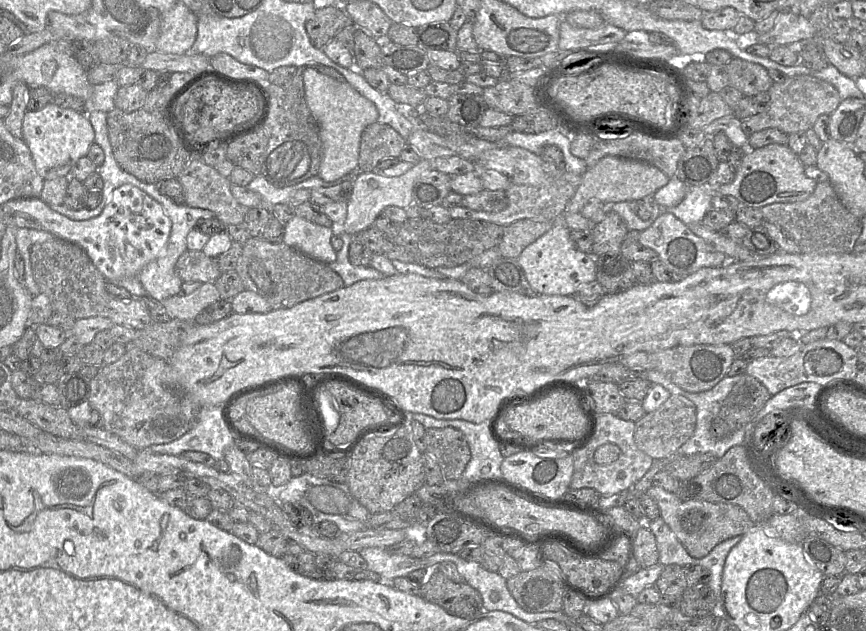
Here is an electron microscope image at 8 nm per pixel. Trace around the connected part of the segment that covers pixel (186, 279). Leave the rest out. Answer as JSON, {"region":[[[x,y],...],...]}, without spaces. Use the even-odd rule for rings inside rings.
{"region":[[[202,250],[184,251],[175,268],[183,283],[214,283],[222,273],[216,259],[208,257]]]}

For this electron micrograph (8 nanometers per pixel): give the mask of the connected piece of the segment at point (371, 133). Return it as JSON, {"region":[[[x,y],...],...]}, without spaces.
{"region":[[[375,122],[361,135],[358,172],[378,171],[378,165],[388,158],[399,157],[407,140],[393,127]]]}

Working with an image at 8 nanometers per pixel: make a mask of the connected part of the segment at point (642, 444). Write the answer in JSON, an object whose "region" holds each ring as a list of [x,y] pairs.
{"region":[[[671,394],[655,411],[646,413],[635,422],[636,446],[654,460],[666,460],[693,435],[696,426],[695,405],[684,396]]]}

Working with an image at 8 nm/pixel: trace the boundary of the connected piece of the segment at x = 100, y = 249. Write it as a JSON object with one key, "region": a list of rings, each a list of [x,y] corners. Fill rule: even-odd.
{"region":[[[131,184],[114,189],[111,201],[102,213],[89,220],[71,220],[53,211],[40,197],[9,200],[2,208],[5,215],[28,214],[56,238],[80,246],[107,281],[137,277],[147,264],[163,253],[171,232],[171,220],[163,207],[146,192]]]}

